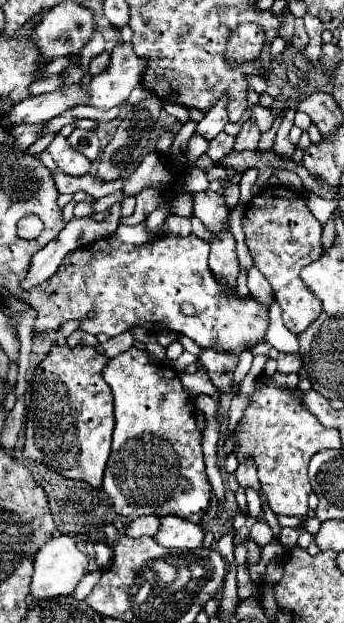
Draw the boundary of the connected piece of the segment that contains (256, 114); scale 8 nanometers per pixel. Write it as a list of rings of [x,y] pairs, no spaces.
[[[254,105],[254,109],[252,109],[252,117],[256,119],[258,129],[260,129],[262,133],[268,131],[268,129],[272,127],[272,123],[274,123],[274,113],[272,113],[270,109],[264,109],[262,105]]]

